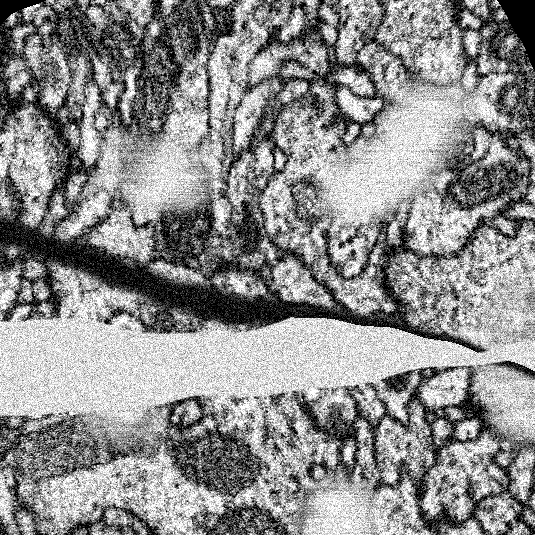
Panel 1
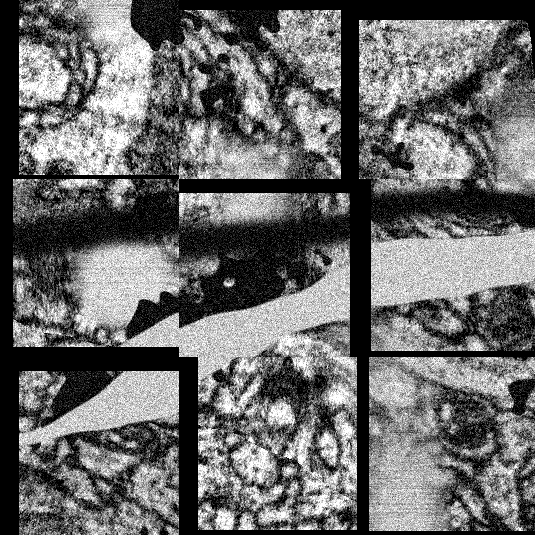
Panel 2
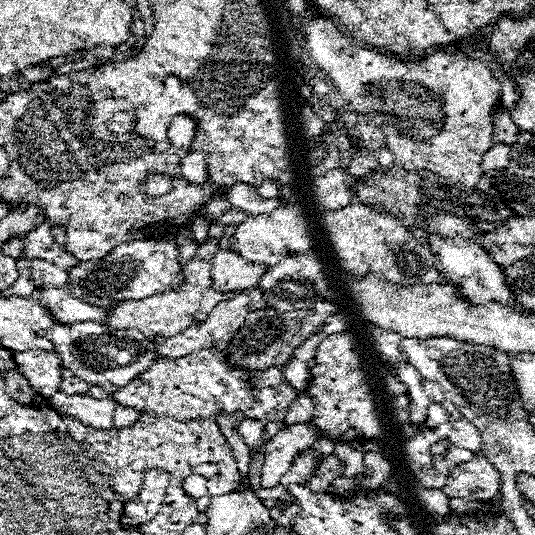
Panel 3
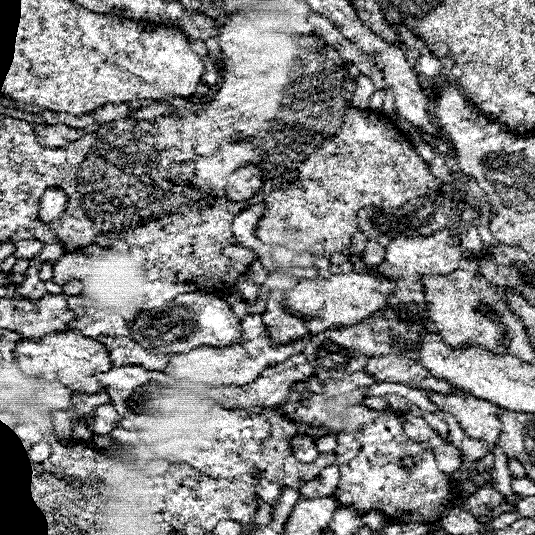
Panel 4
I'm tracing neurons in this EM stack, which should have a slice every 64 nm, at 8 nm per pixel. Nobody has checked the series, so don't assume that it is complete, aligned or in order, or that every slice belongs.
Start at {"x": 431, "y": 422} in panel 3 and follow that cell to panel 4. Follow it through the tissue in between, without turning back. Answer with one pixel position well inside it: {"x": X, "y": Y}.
{"x": 523, "y": 487}

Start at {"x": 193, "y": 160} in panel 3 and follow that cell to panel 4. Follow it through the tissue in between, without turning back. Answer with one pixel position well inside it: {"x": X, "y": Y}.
{"x": 244, "y": 228}

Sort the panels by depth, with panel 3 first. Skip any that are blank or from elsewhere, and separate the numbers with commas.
3, 4, 2, 1

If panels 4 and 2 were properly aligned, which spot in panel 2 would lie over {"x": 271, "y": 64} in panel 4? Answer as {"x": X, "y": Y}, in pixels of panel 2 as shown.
{"x": 139, "y": 54}

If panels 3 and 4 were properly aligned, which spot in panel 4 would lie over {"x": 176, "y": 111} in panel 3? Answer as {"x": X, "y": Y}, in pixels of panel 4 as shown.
{"x": 236, "y": 168}

